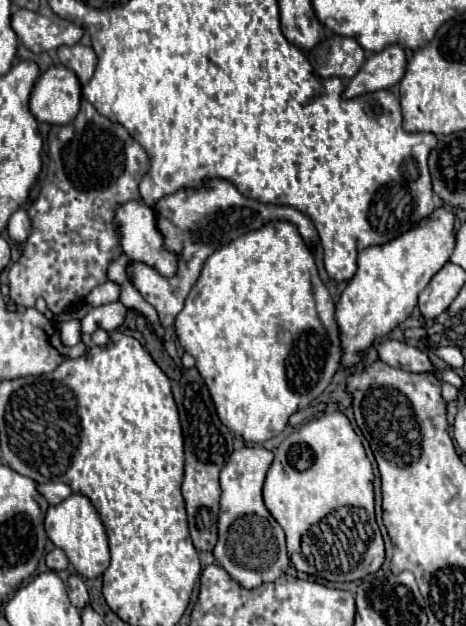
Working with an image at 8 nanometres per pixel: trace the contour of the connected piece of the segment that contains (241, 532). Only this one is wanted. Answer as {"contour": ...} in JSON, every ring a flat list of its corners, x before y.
{"contour":[[244,446,232,452,228,464,220,472,222,498,218,542,212,554,216,562,246,590,258,588,264,582,274,582,278,576,286,572,290,564,290,558,286,554,284,530,272,518,272,514,266,510,262,502,262,484,272,460,274,454,264,446]]}

